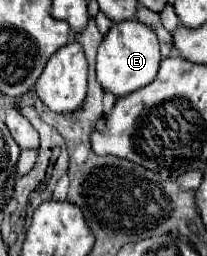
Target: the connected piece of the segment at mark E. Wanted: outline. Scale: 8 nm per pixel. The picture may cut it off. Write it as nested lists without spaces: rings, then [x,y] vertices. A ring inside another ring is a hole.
[[[135,19],[113,23],[97,53],[97,81],[103,87],[103,91],[113,93],[115,97],[123,97],[149,85],[157,77],[159,63],[159,41],[151,27],[145,27]]]

